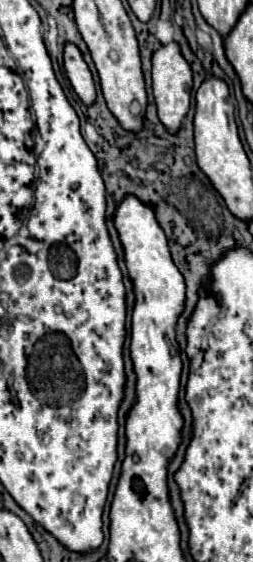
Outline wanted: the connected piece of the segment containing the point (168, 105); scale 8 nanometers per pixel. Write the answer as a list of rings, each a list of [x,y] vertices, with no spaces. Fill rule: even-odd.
[[[177,42],[161,44],[153,52],[153,96],[159,112],[159,120],[169,128],[169,132],[177,132],[187,110],[191,104],[191,88],[193,88],[193,76],[187,60],[181,54],[181,48]]]

